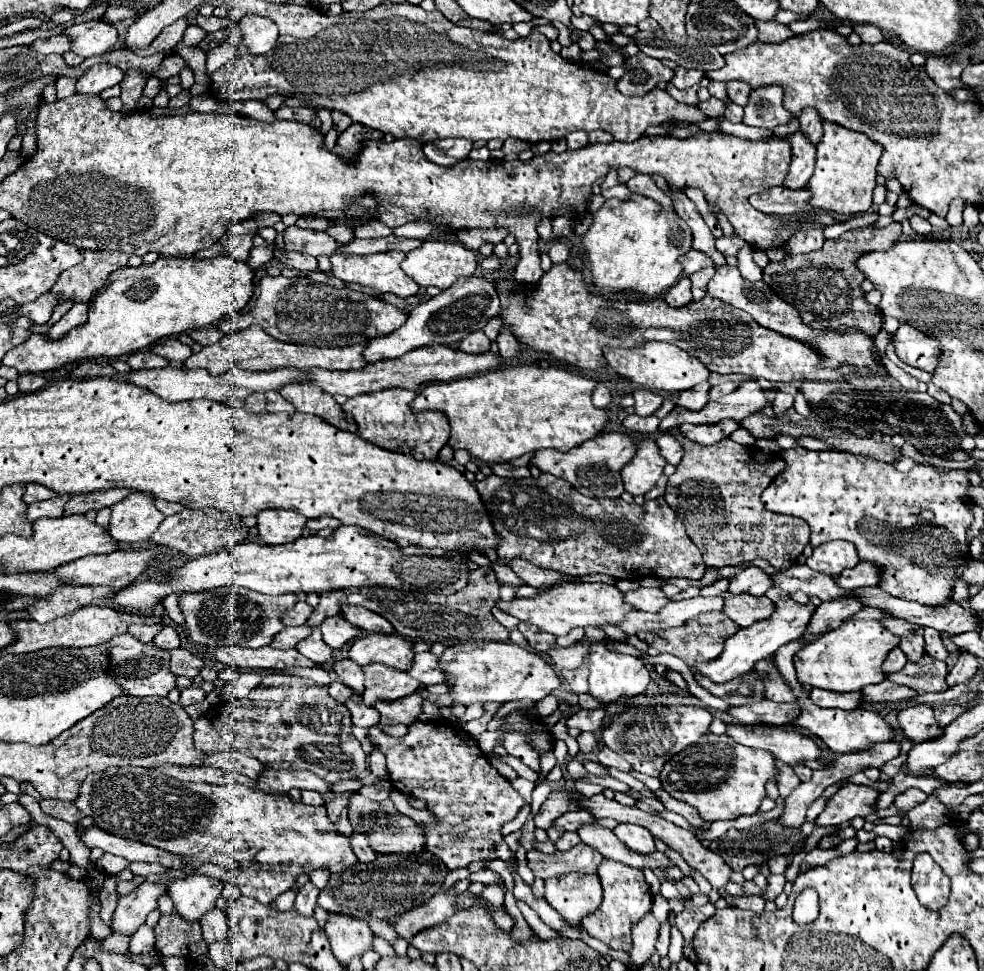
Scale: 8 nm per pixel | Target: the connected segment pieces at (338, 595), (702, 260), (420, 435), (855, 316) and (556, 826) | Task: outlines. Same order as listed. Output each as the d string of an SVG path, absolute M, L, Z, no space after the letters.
M329 591L329 593L319 595L319 605L311 613L307 625L319 627L327 617L339 615L341 609L343 609L343 605L347 605L347 593L349 591Z
M691 249L689 253L685 253L685 257L681 257L681 265L683 265L683 275L691 275L691 273L703 269L703 267L713 265L713 263L705 253Z
M385 389L381 393L369 393L361 397L347 399L343 411L349 411L359 425L359 435L381 447L391 451L407 453L415 459L437 459L439 449L449 439L449 423L443 413L413 413L409 403L415 399L415 391L405 389Z
M893 221L891 225L877 229L877 227L861 227L861 229L851 229L845 231L841 237L833 239L833 241L825 241L823 249L819 251L811 251L805 255L785 255L783 261L779 263L769 263L765 267L763 273L763 281L777 293L781 295L783 301L789 301L789 305L797 305L797 311L801 313L803 321L817 321L821 323L821 327L857 327L863 329L865 333L869 333L871 337L875 337L881 327L883 327L883 313L879 307L867 303L865 299L865 291L861 289L861 283L865 281L865 275L861 273L861 269L857 269L857 259L865 253L873 253L873 251L887 251L891 249L895 243L899 243L901 239L901 223Z
M589 811L565 813L565 815L561 815L561 817L553 823L553 829L549 829L547 835L549 835L549 839L555 843L563 833L575 831L575 829L579 829L581 825L585 825L585 821L589 821L589 817L593 817Z

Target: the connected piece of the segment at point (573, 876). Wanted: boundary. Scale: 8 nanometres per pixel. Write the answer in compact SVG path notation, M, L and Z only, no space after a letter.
M567 873L545 879L545 899L571 925L593 913L601 903L603 891L597 873Z

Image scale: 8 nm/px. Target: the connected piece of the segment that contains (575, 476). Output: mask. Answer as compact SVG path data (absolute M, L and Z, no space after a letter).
M607 431L597 435L595 439L585 441L577 449L569 451L555 451L555 449L541 449L533 455L531 463L537 465L541 471L553 473L569 481L579 493L591 497L621 497L625 491L621 485L621 469L631 461L633 453L637 453L637 437L619 431Z

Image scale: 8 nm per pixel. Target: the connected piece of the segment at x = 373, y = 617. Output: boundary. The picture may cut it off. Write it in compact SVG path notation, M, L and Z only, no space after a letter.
M347 605L347 607L343 609L343 617L345 617L351 625L355 625L355 627L367 631L367 633L385 633L385 635L393 635L393 633L395 633L393 625L391 625L385 617L381 617L381 615L373 613L373 611L367 611L367 609L363 609L363 607Z

